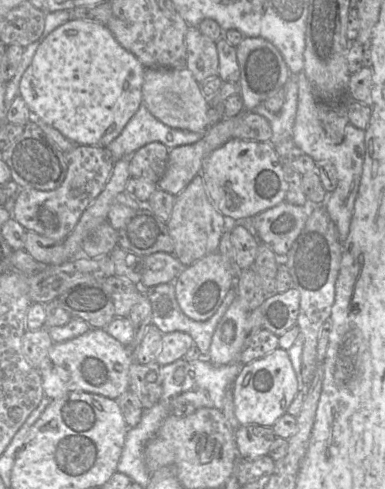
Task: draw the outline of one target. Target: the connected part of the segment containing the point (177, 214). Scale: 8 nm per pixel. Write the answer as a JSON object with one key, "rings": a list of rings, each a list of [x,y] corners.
{"rings":[[[201,174],[196,175],[175,196],[172,213],[166,225],[174,244],[173,255],[183,266],[189,266],[197,260],[218,251],[220,238],[226,229],[226,217],[210,201]]]}

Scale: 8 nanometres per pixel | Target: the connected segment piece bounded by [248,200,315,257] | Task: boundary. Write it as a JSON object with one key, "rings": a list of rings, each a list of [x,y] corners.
{"rings":[[[285,200],[251,218],[248,228],[278,257],[283,257],[301,234],[310,206],[315,205],[298,206]]]}

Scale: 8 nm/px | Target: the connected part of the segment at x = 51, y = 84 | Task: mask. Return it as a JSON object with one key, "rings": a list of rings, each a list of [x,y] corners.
{"rings":[[[70,19],[53,30],[37,48],[22,75],[19,95],[31,114],[59,130],[77,145],[106,147],[123,130],[142,104],[145,67],[115,39],[106,25]]]}

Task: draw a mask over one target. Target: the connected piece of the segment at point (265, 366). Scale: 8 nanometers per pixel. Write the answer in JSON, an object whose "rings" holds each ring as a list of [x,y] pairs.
{"rings":[[[278,347],[241,367],[232,387],[236,418],[241,426],[272,427],[287,412],[299,391],[301,391],[301,378],[298,379],[288,352]]]}

